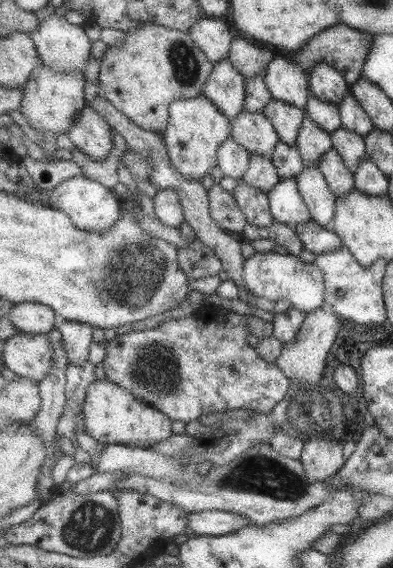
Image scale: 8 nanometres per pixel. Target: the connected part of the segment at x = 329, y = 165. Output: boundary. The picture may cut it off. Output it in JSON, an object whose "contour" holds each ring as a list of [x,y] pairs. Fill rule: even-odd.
{"contour":[[[336,148],[330,149],[320,160],[319,168],[325,173],[329,186],[337,197],[347,196],[355,187],[354,172],[346,167],[344,158]]]}

